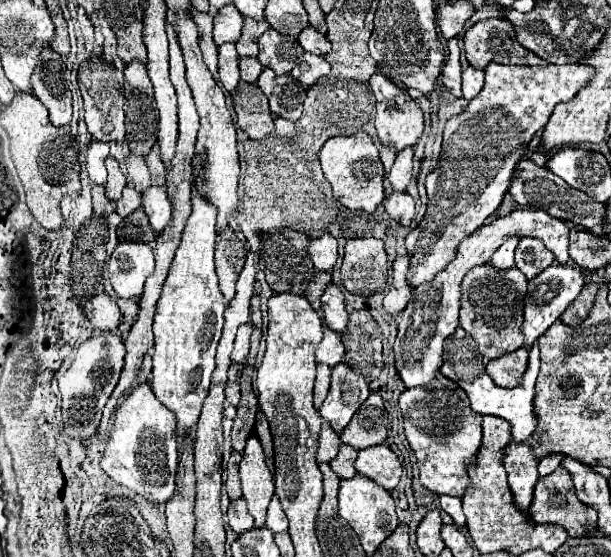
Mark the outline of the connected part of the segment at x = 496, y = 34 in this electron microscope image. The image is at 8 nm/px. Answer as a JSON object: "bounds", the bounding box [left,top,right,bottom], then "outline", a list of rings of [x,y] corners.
{"bounds":[464,17,546,69],"outline":[[[502,17],[472,25],[464,35],[464,53],[468,63],[478,69],[488,63],[546,65],[544,59],[518,43],[512,23]]]}

